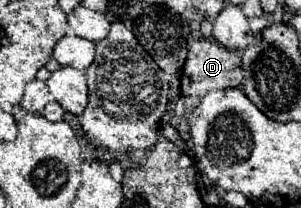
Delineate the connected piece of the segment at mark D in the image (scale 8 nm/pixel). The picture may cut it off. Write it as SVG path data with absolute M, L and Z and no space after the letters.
M201 38L189 44L189 58L183 68L183 78L181 78L181 98L187 110L193 110L197 102L211 90L221 90L221 88L239 88L241 86L241 70L239 70L239 58L235 52L229 48L221 46L219 42L211 38Z

